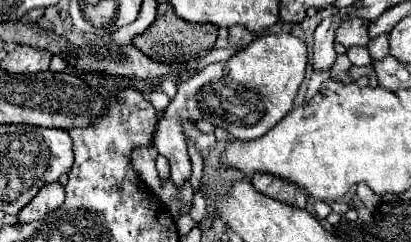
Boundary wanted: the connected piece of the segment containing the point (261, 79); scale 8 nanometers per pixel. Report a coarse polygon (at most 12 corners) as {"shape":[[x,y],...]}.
{"shape":[[254,38],[182,82],[152,140],[172,184],[192,170],[184,120],[260,138],[292,110],[308,48]]}

